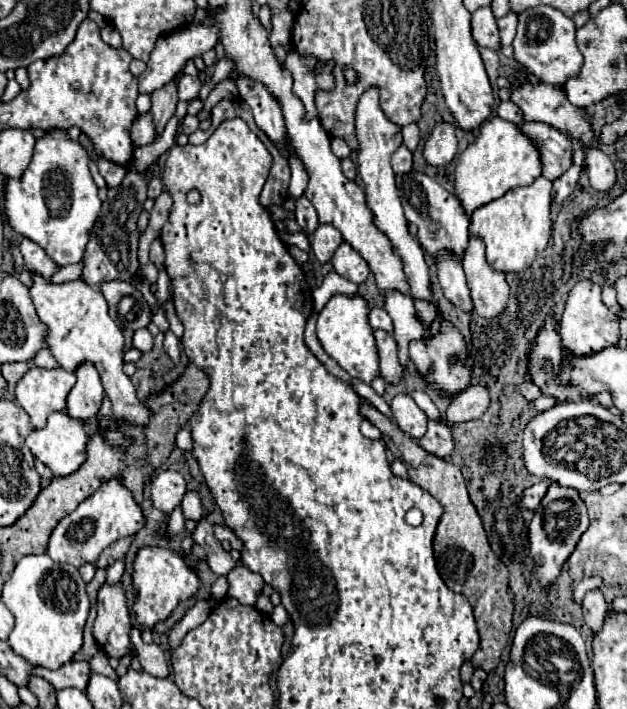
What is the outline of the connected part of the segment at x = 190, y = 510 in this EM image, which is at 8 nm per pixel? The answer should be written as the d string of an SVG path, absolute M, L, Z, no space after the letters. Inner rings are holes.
M187 492L187 496L183 498L183 502L187 502L187 520L195 520L197 522L203 516L203 508L201 508L199 494Z

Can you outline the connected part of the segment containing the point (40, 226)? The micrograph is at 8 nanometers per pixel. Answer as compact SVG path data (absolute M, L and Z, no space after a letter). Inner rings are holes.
M53 130L53 132L47 132L41 140L37 140L33 160L29 168L25 170L25 174L19 180L7 180L5 214L7 214L11 228L17 234L39 244L59 268L81 262L87 240L89 240L89 230L93 228L99 216L99 210L101 210L97 186L89 174L87 164L89 164L89 154L77 142L69 140L63 130Z

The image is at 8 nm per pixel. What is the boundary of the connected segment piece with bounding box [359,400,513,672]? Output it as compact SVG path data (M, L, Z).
M361 400L361 404L359 404L359 412L381 430L383 440L394 457L405 462L407 466L411 466L411 468L407 468L409 480L413 484L421 486L423 490L427 490L445 508L445 512L439 520L437 532L435 532L435 540L433 540L437 570L439 570L443 582L453 592L463 594L473 608L475 622L477 622L479 636L481 636L479 650L475 652L475 656L471 660L473 668L483 668L485 672L493 672L499 664L499 656L501 656L503 648L507 646L509 632L513 626L513 622L511 622L513 600L511 600L511 592L509 592L509 572L507 572L505 564L501 564L501 560L497 560L495 552L489 546L483 522L469 500L467 484L465 484L465 478L461 476L461 470L453 462L425 452L415 440L411 440L405 432L401 432L399 426L391 422L391 418L383 416L377 408L373 408L365 400Z

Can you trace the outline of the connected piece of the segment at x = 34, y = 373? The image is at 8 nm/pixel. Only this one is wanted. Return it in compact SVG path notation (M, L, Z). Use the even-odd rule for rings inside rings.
M29 368L17 382L15 400L29 414L35 428L43 428L51 412L67 404L67 394L75 384L75 374L63 368Z

